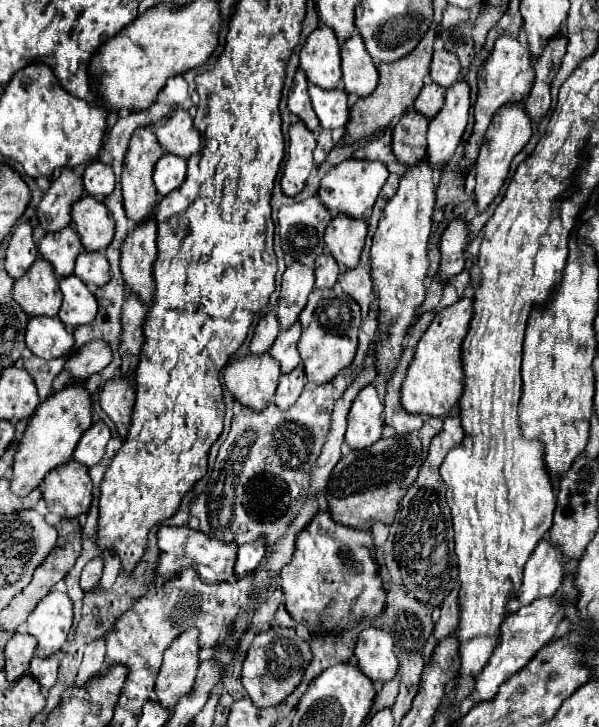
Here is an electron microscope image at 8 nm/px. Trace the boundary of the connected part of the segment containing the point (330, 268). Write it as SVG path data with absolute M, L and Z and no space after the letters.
M321 254L321 258L317 258L315 262L315 286L319 290L311 292L307 306L299 314L303 332L297 342L297 350L301 354L307 380L319 386L331 382L343 368L347 368L357 352L357 330L361 324L359 304L337 290L325 290L335 286L337 276L339 276L339 266L335 258L331 254Z

